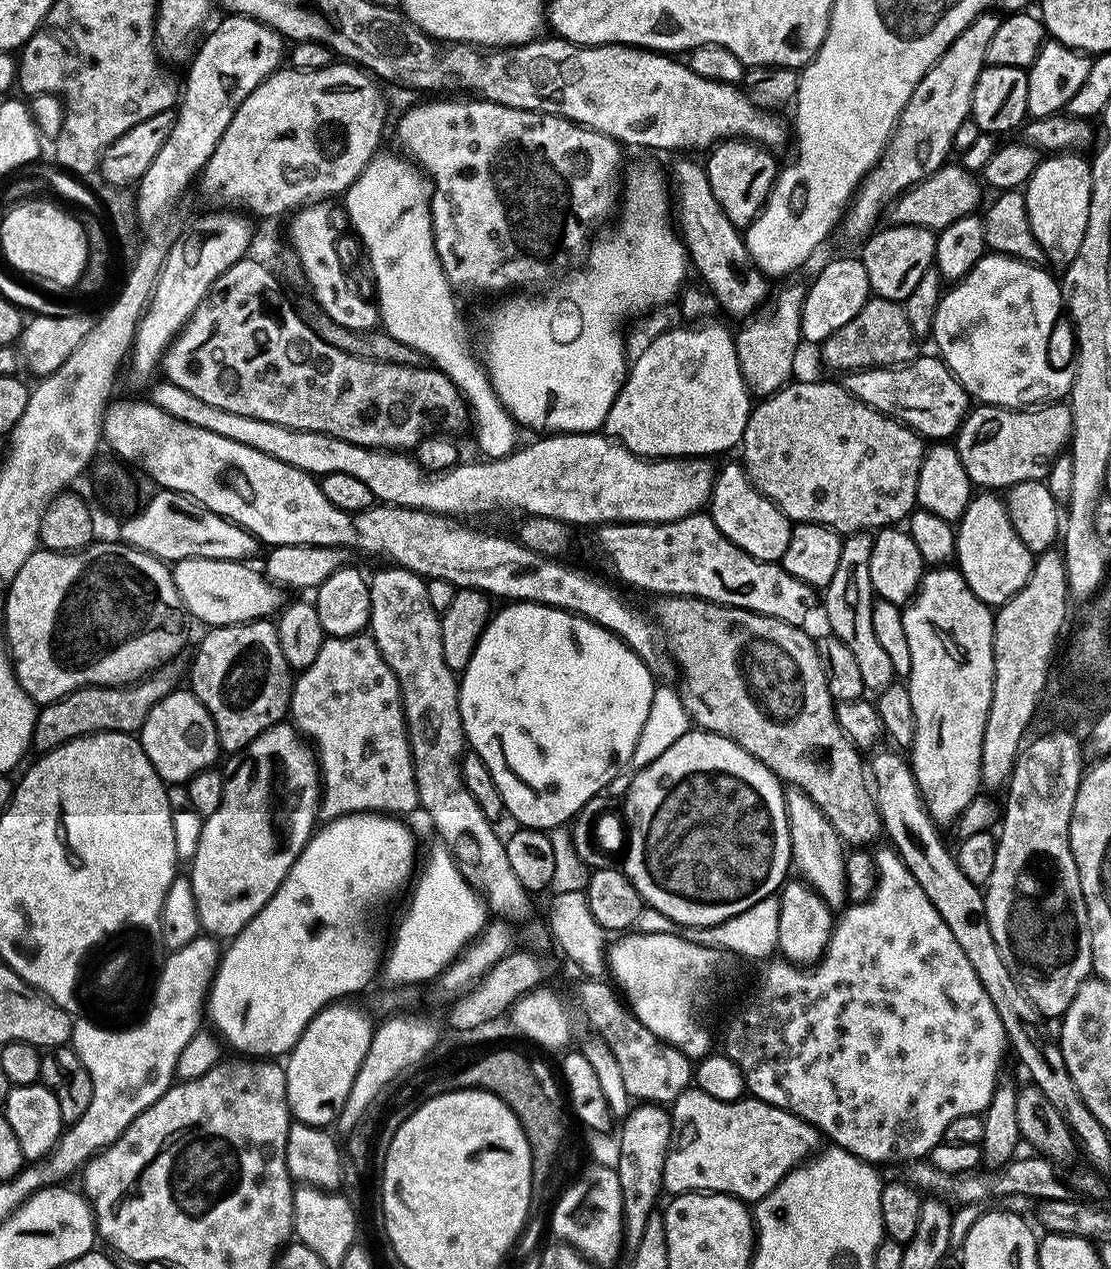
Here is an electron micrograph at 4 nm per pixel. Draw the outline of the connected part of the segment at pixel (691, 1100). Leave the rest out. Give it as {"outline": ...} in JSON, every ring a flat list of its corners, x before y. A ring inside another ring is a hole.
{"outline":[[689,1090,684,1092,682,1098,678,1098,675,1104,671,1105,670,1113,673,1134,672,1144,669,1146,668,1156,665,1158,663,1191,672,1198,677,1196,690,1196,693,1192,702,1192,713,1196,733,1196,736,1200,742,1200,749,1206,755,1206,772,1193,795,1168,804,1167,822,1148,822,1143,820,1144,820,1140,822,1141,822,1133,814,1125,806,1123,802,1118,795,1116,793,1112,775,1108,755,1098,743,1098,730,1103,718,1101,717,1098,712,1098,709,1094,699,1090]]}

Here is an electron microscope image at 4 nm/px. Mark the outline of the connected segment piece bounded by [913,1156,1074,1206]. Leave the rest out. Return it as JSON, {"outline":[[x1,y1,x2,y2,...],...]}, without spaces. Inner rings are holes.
{"outline":[[1029,1156,1030,1158,1018,1158,1011,1162,1005,1169,999,1172,986,1174,980,1178,978,1174,967,1174,961,1177,951,1177,940,1172,929,1162,917,1163,913,1168,913,1181,923,1190,938,1190,940,1192,948,1191,952,1186,952,1196,964,1206,980,1204,987,1200,1009,1194,1021,1194,1028,1196,1036,1202,1050,1201,1068,1201,1073,1199,1074,1193,1071,1188,1064,1184,1058,1175,1056,1166,1041,1156],[926,1189,926,1190,925,1190]]}

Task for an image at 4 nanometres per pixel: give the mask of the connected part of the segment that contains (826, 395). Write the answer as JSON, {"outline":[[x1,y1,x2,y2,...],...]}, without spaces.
{"outline":[[793,382,784,388,776,396,761,399,753,407,752,417,746,426,746,434,742,445,742,463,744,471,751,478,756,489,770,502,774,502,784,511,784,515,796,524,821,524,827,528,833,528,841,537,847,538,856,533,875,533,877,530,900,526,917,511,916,495,918,494,918,478,922,474,924,457,926,455,926,441,917,432,907,428,899,420,893,420,890,416,884,416,878,410,866,406,858,398,854,398,845,391,843,385,836,384,799,384]]}

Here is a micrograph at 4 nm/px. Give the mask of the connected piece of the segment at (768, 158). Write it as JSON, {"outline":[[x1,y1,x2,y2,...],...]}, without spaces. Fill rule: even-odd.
{"outline":[[725,140,723,144,711,149,709,156,712,157,706,160,706,171,710,178,710,190,714,190,714,198,718,198,718,206,722,206,726,218,730,218,736,228,747,230,760,217,761,210,766,206,776,185,776,178,782,171,781,165,776,165,776,160,772,157,775,155,769,149,753,144,750,140]]}

